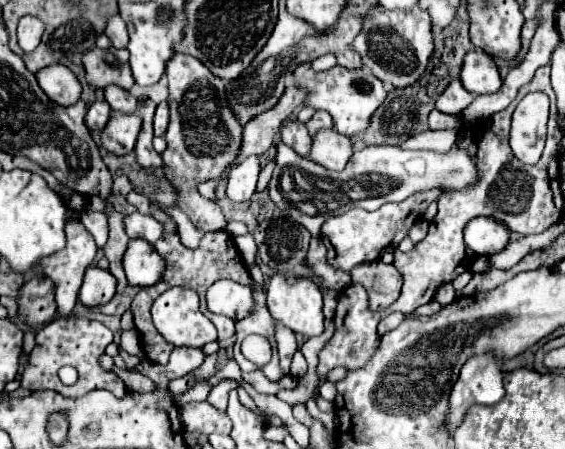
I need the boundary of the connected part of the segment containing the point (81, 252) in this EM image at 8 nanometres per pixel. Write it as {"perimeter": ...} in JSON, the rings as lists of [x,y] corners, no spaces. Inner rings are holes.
{"perimeter":[[[76,220],[76,222],[68,222],[66,224],[66,246],[60,252],[40,260],[40,264],[38,264],[40,272],[46,274],[56,284],[56,302],[58,302],[58,312],[62,316],[70,316],[72,314],[72,310],[76,306],[76,296],[78,296],[82,278],[84,278],[84,272],[92,264],[96,252],[98,252],[98,248],[94,244],[92,234],[84,228],[82,222]]]}

